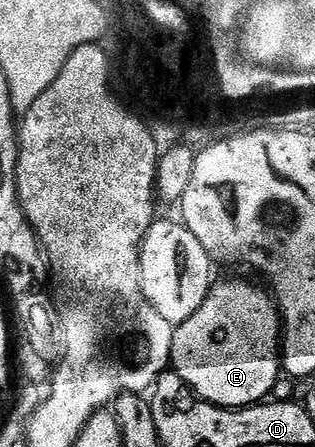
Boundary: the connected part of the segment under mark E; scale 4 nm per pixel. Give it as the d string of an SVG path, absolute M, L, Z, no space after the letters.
M219 282L189 320L175 327L171 360L174 373L180 374L200 399L224 408L242 408L262 403L279 382L281 375L281 315L266 289L251 282Z

